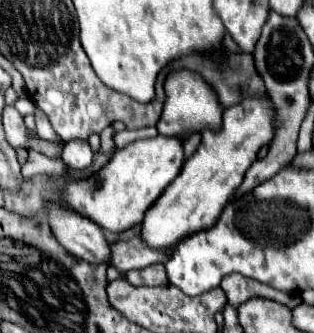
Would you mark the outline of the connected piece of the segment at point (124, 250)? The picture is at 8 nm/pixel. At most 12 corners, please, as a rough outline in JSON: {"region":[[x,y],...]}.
{"region":[[141,239],[115,241],[111,267],[119,273],[165,263],[169,251],[153,251]]}

